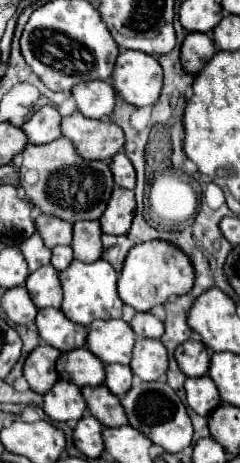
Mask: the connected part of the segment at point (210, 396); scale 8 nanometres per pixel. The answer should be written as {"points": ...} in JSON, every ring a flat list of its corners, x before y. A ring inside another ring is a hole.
{"points":[[208,374,202,378,186,378,184,388,190,408,200,416,208,416,222,402,218,388]]}

